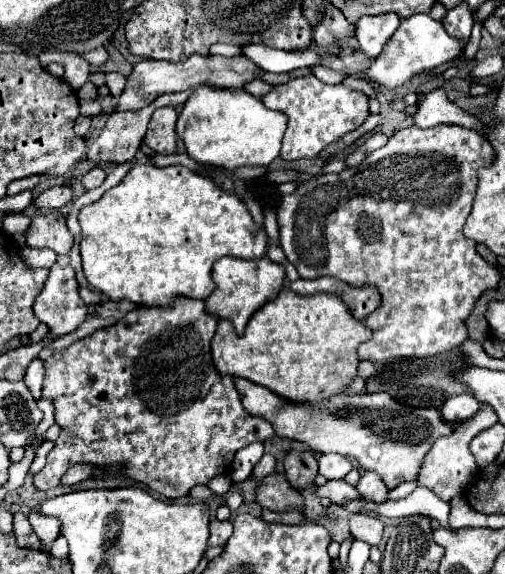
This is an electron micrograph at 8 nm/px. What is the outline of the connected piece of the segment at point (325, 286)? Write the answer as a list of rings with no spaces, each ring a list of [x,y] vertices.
[[[323,276],[323,278],[315,278],[315,280],[299,278],[297,282],[287,282],[287,288],[291,288],[293,292],[299,292],[299,294],[331,292],[331,294],[339,296],[345,304],[349,304],[355,318],[361,318],[361,320],[365,316],[369,316],[373,310],[377,310],[377,306],[381,304],[381,294],[375,286],[353,288],[347,282],[331,278],[331,276]]]

